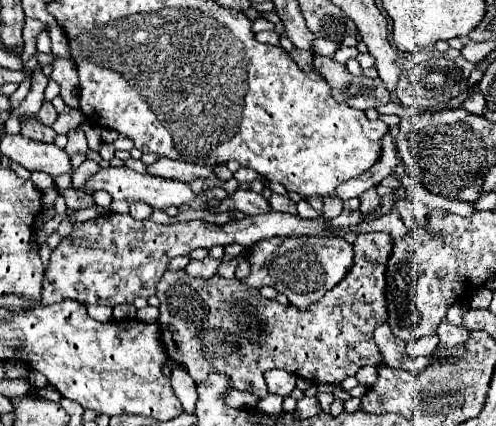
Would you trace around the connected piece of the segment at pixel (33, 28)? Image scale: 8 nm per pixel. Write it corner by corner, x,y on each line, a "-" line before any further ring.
31,18
25,19
25,24
23,27
24,49
23,55
21,55
21,61
23,61
23,63
27,63
27,61
29,61
29,57
37,51
37,49
35,49
37,35
39,35
43,29
45,29
45,25
43,25
41,21

